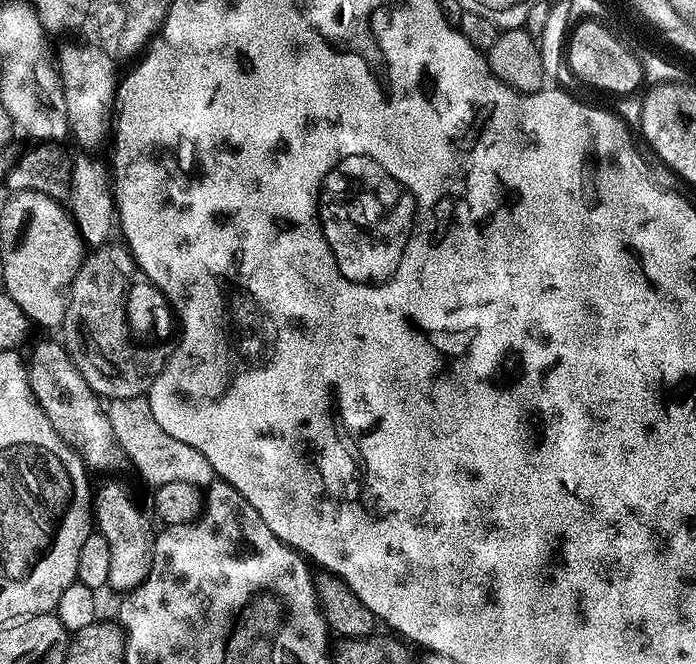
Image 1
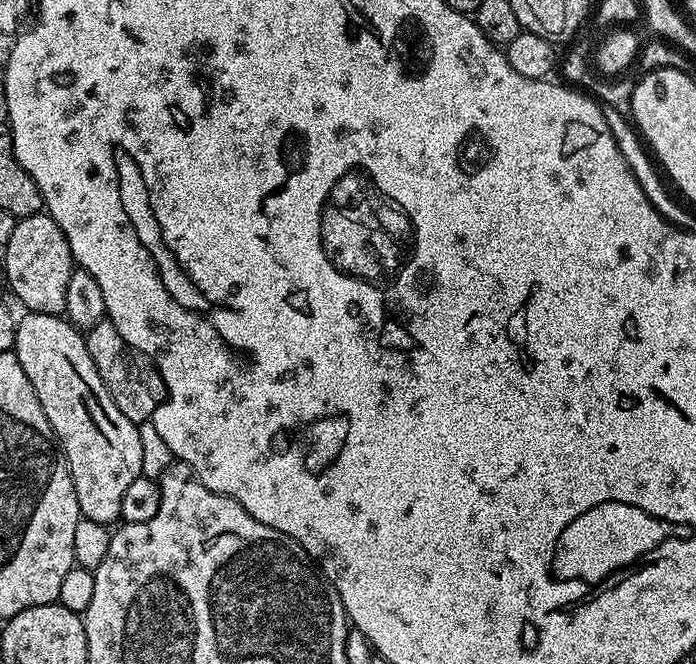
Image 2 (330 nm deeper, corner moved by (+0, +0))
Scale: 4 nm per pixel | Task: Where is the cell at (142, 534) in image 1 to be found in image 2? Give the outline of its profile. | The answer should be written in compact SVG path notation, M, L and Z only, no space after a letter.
M28 312L24 317L21 315L16 326L14 351L22 370L26 370L26 378L30 378L30 386L34 386L38 394L38 402L62 449L64 463L72 475L81 517L115 525L120 520L122 494L126 494L130 482L134 482L134 478L141 476L142 472L142 440L137 424L130 422L130 418L126 418L126 414L114 406L114 398L110 398L110 390L106 390L98 374L98 366L94 366L94 358L90 358L81 329L63 315L51 316L41 312Z

